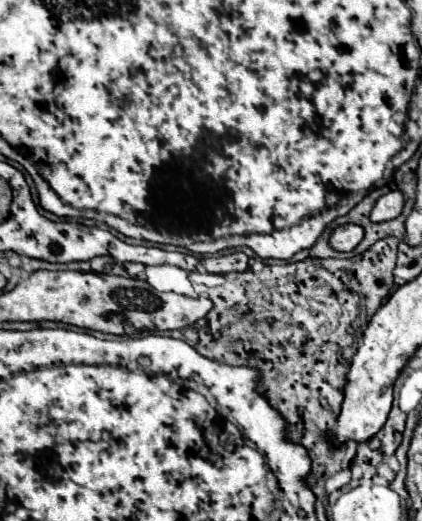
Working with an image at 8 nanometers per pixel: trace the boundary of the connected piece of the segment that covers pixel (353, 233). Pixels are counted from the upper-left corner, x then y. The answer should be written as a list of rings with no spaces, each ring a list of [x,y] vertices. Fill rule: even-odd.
[[[348,223],[348,225],[340,225],[332,237],[330,237],[330,245],[336,251],[352,251],[360,241],[364,239],[364,229],[360,225]]]

